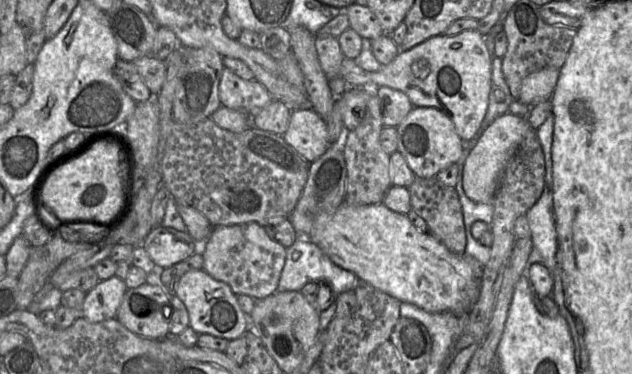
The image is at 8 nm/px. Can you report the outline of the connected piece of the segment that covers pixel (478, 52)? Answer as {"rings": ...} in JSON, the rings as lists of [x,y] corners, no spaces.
{"rings":[[[466,30],[457,35],[441,34],[400,51],[387,65],[377,71],[359,67],[354,59],[345,57],[340,77],[351,88],[378,88],[387,86],[404,92],[414,107],[435,107],[453,121],[457,133],[468,142],[480,129],[489,106],[492,91],[493,58],[486,38],[477,30]]]}

